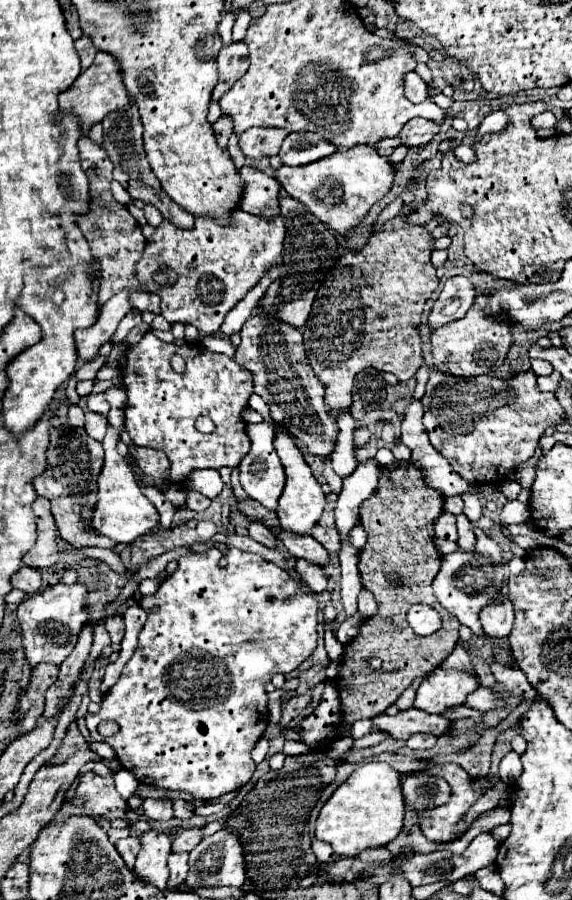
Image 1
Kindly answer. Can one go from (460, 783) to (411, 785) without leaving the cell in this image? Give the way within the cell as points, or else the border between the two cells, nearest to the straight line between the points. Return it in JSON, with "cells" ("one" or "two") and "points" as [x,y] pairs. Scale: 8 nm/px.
{"cells":"two","points":[[413,773],[416,776],[444,778],[444,781],[447,781],[450,786],[448,802],[442,806],[430,807],[430,810],[424,811],[424,813]]}

